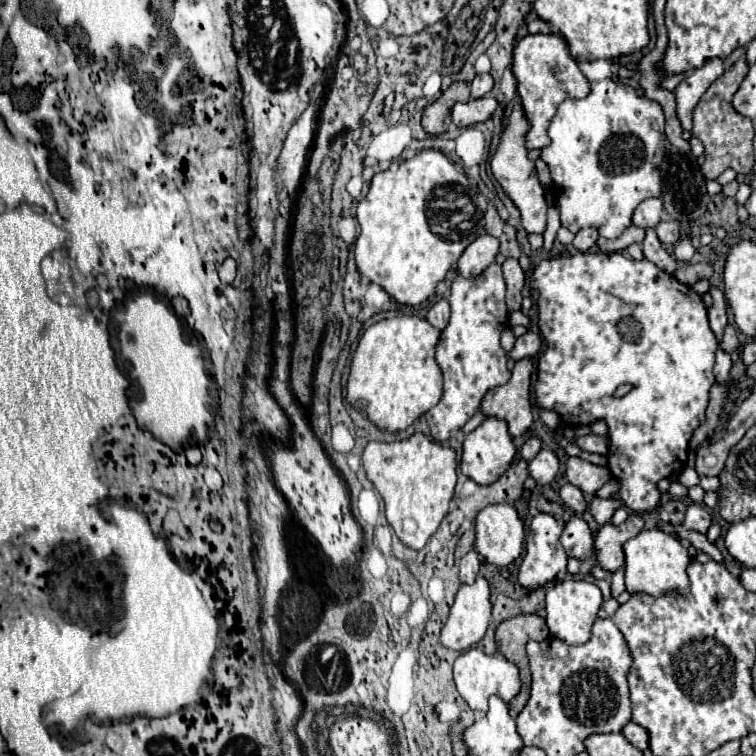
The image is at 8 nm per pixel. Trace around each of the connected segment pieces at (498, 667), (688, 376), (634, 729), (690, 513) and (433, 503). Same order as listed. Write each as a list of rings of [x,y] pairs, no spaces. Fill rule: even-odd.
[[[469,649],[465,653],[459,655],[459,659],[455,661],[455,685],[461,693],[461,697],[469,703],[469,707],[473,711],[487,711],[487,699],[489,695],[497,695],[501,697],[505,703],[509,703],[521,689],[521,681],[519,681],[519,669],[507,661],[503,655],[485,655],[479,649]]]
[[[575,253],[575,255],[561,255],[561,257],[553,257],[553,259],[543,259],[543,261],[539,261],[537,267],[533,267],[533,271],[529,275],[529,285],[539,293],[539,299],[537,299],[537,315],[539,315],[537,317],[537,327],[541,331],[543,341],[545,341],[545,351],[539,357],[539,363],[537,363],[537,381],[535,381],[537,407],[555,411],[565,427],[591,425],[597,419],[603,419],[609,427],[609,453],[607,453],[609,471],[621,483],[621,489],[619,489],[621,501],[635,513],[645,513],[649,509],[655,509],[659,505],[659,497],[661,497],[661,493],[657,489],[657,481],[669,477],[673,471],[679,473],[685,467],[687,445],[689,445],[691,433],[705,419],[709,389],[715,383],[713,365],[715,365],[715,351],[719,349],[719,341],[709,327],[705,303],[701,301],[701,297],[689,285],[679,283],[675,277],[661,271],[649,259],[635,261],[635,259],[631,259],[623,253]],[[623,383],[631,383],[635,389],[631,393],[623,395],[623,397],[615,397],[615,389]]]
[[[627,723],[621,733],[623,733],[623,737],[625,737],[631,745],[635,745],[635,747],[641,749],[641,751],[645,751],[645,749],[649,747],[649,733],[647,733],[643,727],[639,727],[639,725]]]
[[[691,503],[687,507],[687,517],[685,517],[683,525],[687,529],[693,529],[693,531],[699,531],[699,533],[707,533],[707,529],[711,525],[711,515],[707,513],[707,509],[703,505]]]
[[[421,433],[397,443],[371,441],[363,451],[367,479],[385,501],[385,515],[403,545],[419,551],[449,511],[457,481],[455,451]]]

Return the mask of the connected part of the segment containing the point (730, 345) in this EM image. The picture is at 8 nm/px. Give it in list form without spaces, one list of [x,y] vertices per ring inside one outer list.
[[[727,327],[723,331],[723,339],[721,339],[721,349],[723,351],[733,351],[739,347],[739,339],[737,339],[737,331],[733,327]]]

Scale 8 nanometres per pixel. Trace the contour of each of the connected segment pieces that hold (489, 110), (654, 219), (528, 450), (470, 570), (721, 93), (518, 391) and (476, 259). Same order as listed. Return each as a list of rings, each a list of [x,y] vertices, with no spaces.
[[[493,95],[471,99],[467,103],[455,103],[451,109],[451,121],[463,129],[479,121],[487,121],[495,109],[497,109],[497,101]]]
[[[657,197],[645,199],[637,205],[635,213],[633,213],[633,225],[637,227],[655,227],[661,221],[661,213],[663,213],[663,203]]]
[[[529,437],[525,441],[525,445],[521,447],[521,455],[523,455],[525,461],[531,461],[539,453],[539,449],[541,449],[541,441],[537,437]]]
[[[469,551],[463,559],[461,559],[461,565],[459,565],[459,581],[461,583],[473,583],[475,581],[475,575],[479,571],[479,565],[481,565],[481,559],[477,555],[477,551]]]
[[[741,57],[737,59],[729,69],[727,73],[723,73],[721,77],[717,77],[711,87],[703,93],[703,97],[699,99],[697,107],[695,107],[695,113],[693,113],[693,135],[703,143],[705,147],[705,161],[701,165],[701,171],[705,175],[705,179],[717,179],[725,169],[733,169],[735,173],[739,175],[749,175],[753,173],[753,123],[739,115],[733,105],[731,105],[731,99],[735,95],[735,91],[739,89],[741,81],[745,79],[749,71],[749,65],[747,61]]]
[[[521,359],[515,363],[511,379],[489,391],[481,401],[479,411],[485,417],[497,417],[509,425],[511,437],[521,437],[533,423],[529,385],[531,385],[531,359]]]
[[[483,233],[459,257],[459,261],[457,261],[457,273],[461,277],[473,279],[485,267],[489,267],[495,261],[497,253],[499,253],[499,241],[495,237]]]

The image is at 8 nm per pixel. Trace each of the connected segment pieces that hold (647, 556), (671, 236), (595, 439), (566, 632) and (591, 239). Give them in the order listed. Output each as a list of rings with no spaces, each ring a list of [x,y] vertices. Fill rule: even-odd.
[[[643,529],[637,537],[629,539],[623,545],[623,551],[625,551],[625,585],[629,593],[647,593],[659,597],[669,589],[677,589],[681,593],[689,591],[687,565],[691,563],[691,557],[677,537],[661,533],[659,529]]]
[[[661,221],[657,227],[655,227],[657,235],[659,235],[659,241],[665,245],[665,247],[673,247],[679,237],[681,237],[681,231],[679,231],[679,223],[675,221]]]
[[[585,435],[585,437],[577,437],[577,447],[581,451],[587,451],[587,453],[601,453],[605,455],[607,453],[607,437],[599,437],[599,435]]]
[[[561,581],[557,583],[553,589],[547,591],[547,603],[545,603],[545,611],[547,611],[547,627],[549,627],[550,635],[569,643],[569,645],[577,645],[577,643],[585,643],[591,637],[591,627],[597,619],[597,611],[603,603],[601,591],[595,583],[589,581]]]
[[[581,229],[573,239],[573,247],[579,251],[589,251],[591,247],[595,247],[597,237],[597,229]]]

